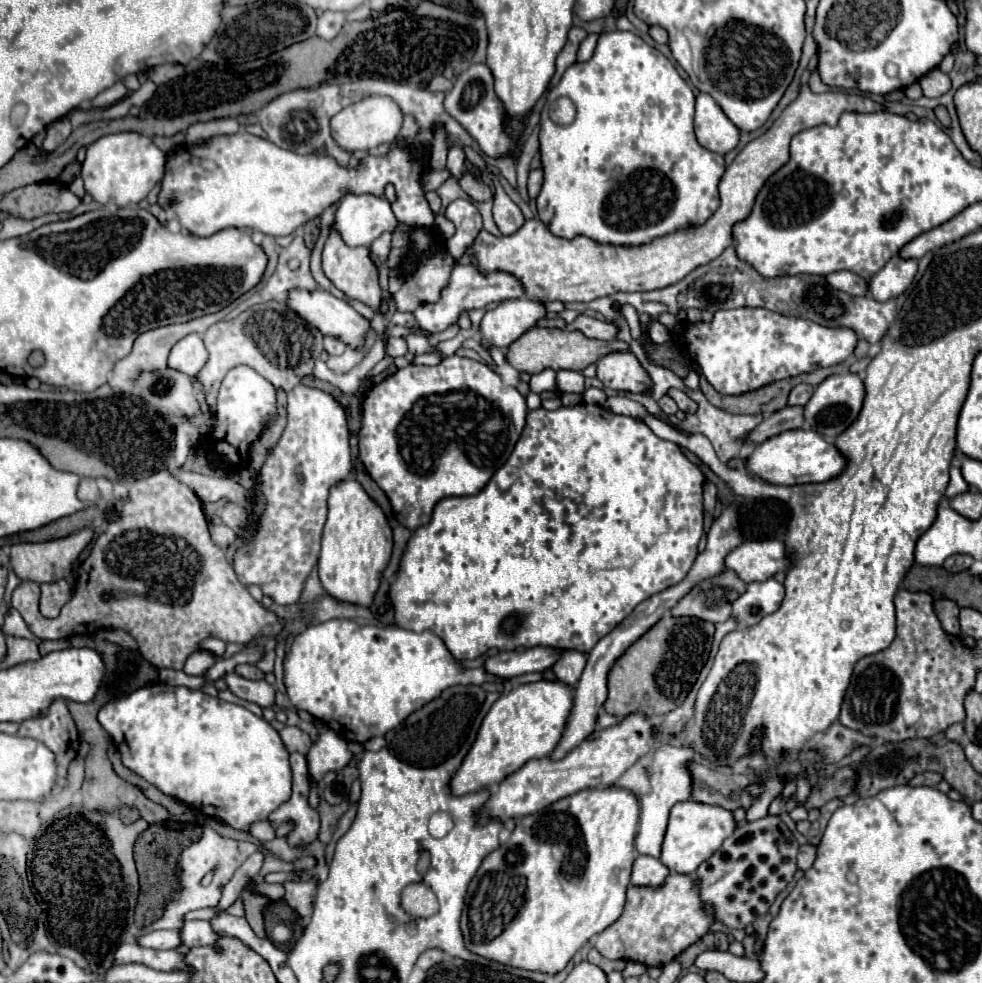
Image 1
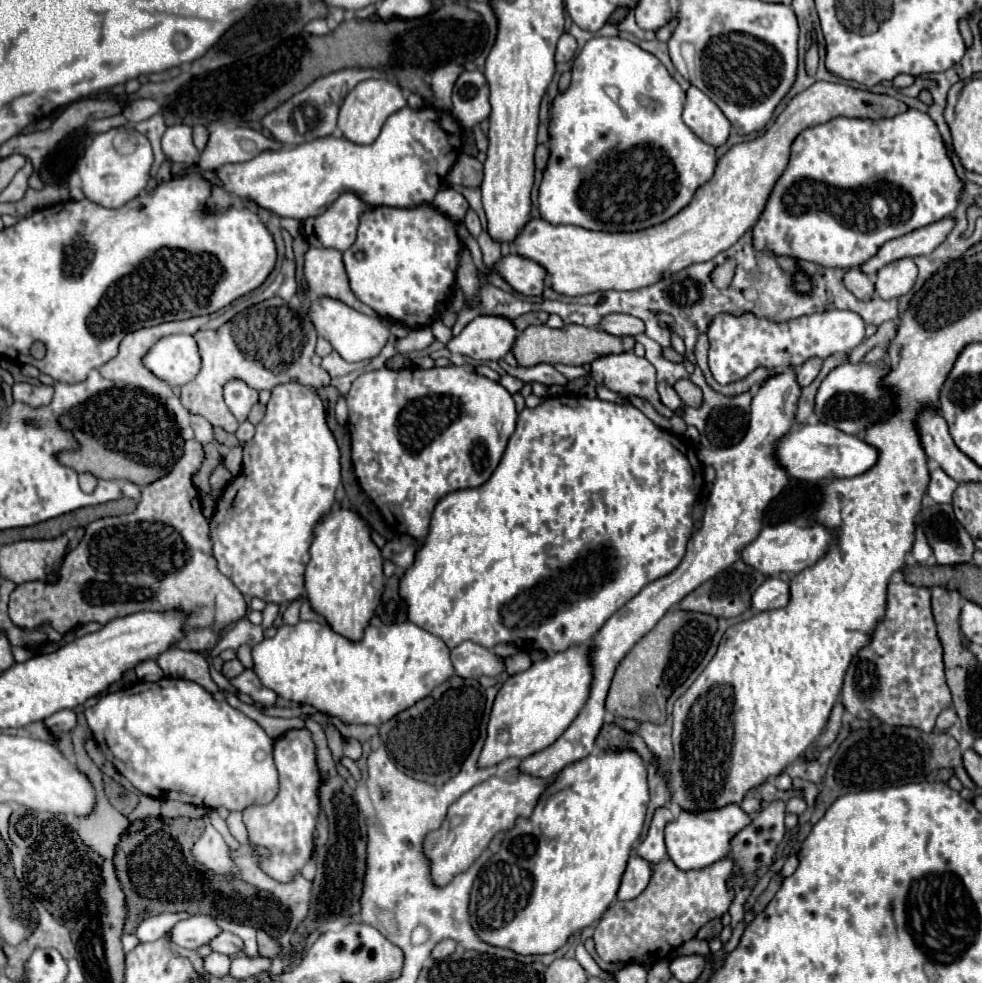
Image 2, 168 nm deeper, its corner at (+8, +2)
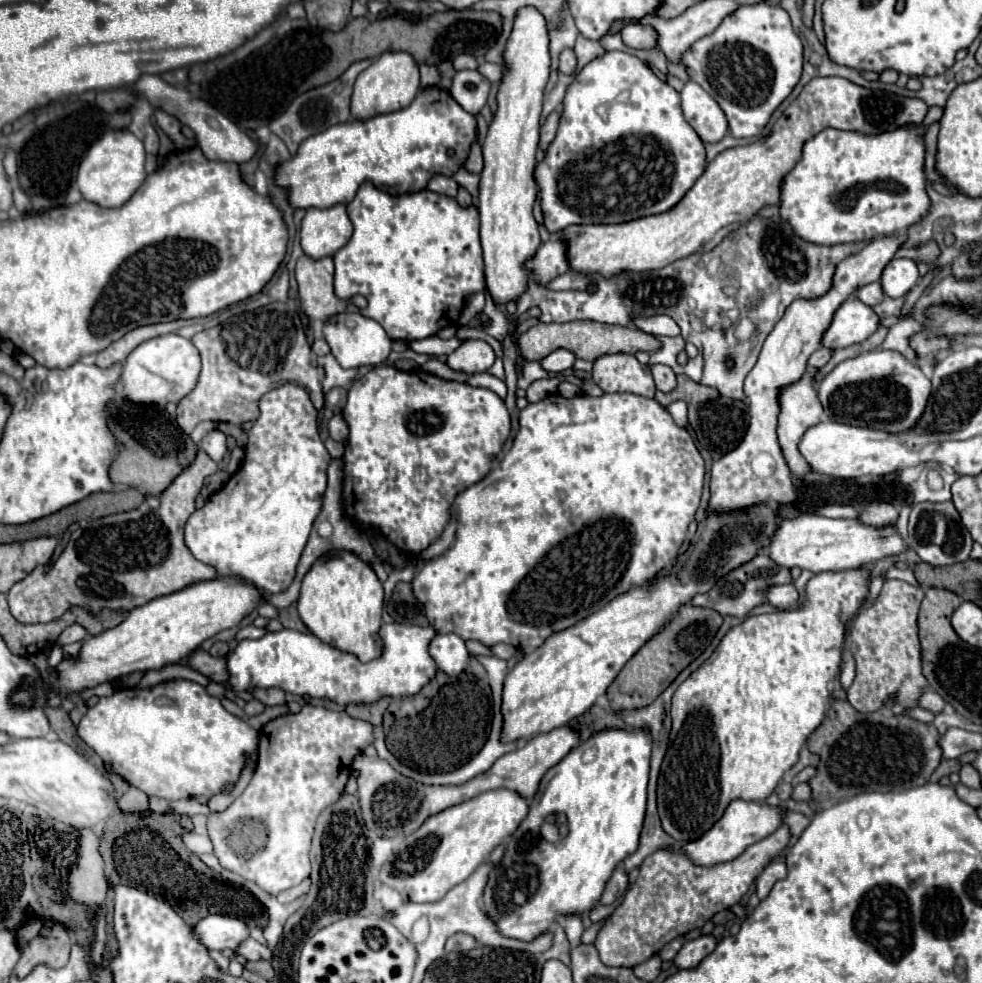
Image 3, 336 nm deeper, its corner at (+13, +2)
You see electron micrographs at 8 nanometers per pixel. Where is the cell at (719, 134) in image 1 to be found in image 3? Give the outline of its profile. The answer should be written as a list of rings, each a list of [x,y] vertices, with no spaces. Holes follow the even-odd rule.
[[[687,81],[681,91],[681,107],[687,123],[705,143],[721,141],[727,135],[727,119],[717,101],[695,81]]]

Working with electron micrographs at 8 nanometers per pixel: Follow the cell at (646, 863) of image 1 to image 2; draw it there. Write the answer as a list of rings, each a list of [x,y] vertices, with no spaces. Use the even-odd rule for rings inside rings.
[[[636,855],[630,857],[616,897],[620,901],[628,901],[628,899],[638,897],[646,889],[650,877],[652,877],[652,869],[650,869],[648,861],[644,861],[642,857],[636,857]]]

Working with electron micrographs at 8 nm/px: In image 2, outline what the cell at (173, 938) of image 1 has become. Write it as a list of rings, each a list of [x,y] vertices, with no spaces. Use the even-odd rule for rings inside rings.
[[[194,915],[174,925],[172,929],[172,943],[184,949],[198,949],[202,945],[208,945],[214,937],[218,937],[222,929],[212,917]]]

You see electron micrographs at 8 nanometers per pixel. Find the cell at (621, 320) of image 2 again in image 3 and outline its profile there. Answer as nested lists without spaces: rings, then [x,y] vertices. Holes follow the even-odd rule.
[[[653,315],[653,317],[631,317],[633,327],[641,329],[643,333],[655,335],[655,337],[677,337],[679,327],[677,323],[667,315]]]

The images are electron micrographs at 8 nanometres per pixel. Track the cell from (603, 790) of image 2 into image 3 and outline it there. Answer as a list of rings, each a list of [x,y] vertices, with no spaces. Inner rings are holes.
[[[611,729],[595,733],[589,741],[581,743],[567,757],[563,757],[555,767],[551,767],[531,801],[529,815],[517,827],[509,839],[509,847],[489,873],[481,905],[483,913],[495,921],[499,933],[509,939],[533,941],[535,937],[549,931],[549,927],[563,913],[585,915],[593,911],[603,895],[603,889],[613,873],[613,869],[629,857],[637,845],[645,819],[647,803],[647,779],[649,779],[649,757],[651,757],[651,735],[647,731],[623,731]],[[549,813],[563,813],[567,817],[569,833],[557,841],[549,843],[541,837],[541,825]]]

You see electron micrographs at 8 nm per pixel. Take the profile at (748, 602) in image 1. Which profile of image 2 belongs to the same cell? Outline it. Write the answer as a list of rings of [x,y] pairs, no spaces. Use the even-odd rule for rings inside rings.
[[[770,577],[756,589],[752,597],[752,607],[756,611],[780,609],[786,607],[788,601],[790,601],[790,585],[778,577]]]

